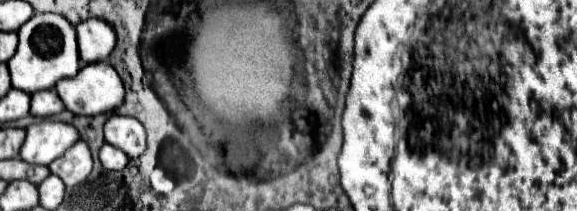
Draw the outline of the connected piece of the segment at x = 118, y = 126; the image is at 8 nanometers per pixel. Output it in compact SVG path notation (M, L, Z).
M111 115L105 123L105 141L123 149L131 159L145 153L145 129L135 117Z

